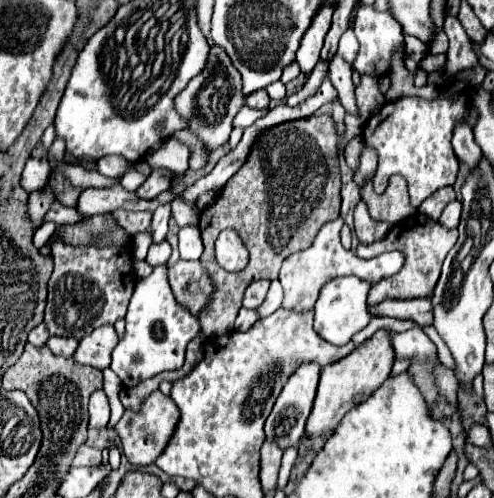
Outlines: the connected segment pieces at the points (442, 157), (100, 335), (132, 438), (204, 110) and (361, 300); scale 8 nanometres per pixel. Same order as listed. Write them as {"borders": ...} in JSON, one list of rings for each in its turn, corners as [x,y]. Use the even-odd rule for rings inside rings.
{"borders":[[[[440,93],[434,101],[426,101],[422,97],[404,97],[389,102],[374,117],[376,125],[372,133],[364,133],[364,141],[372,145],[378,153],[378,169],[374,175],[374,191],[384,193],[388,187],[388,179],[392,175],[402,175],[408,183],[410,203],[412,207],[420,207],[420,203],[436,193],[438,189],[452,185],[458,173],[458,159],[452,151],[450,139],[458,119],[470,119],[476,123],[476,109],[470,103],[466,93],[458,97],[446,97]],[[390,105],[390,111],[388,111]]],[[[102,325],[80,341],[80,345],[74,353],[74,361],[102,371],[102,369],[110,367],[110,353],[114,351],[116,345],[118,345],[116,329],[112,325]]],[[[152,391],[146,401],[142,403],[140,411],[132,411],[132,409],[126,409],[122,419],[114,425],[114,431],[118,433],[122,445],[124,445],[124,453],[128,457],[128,461],[134,465],[134,467],[146,467],[150,463],[154,463],[154,457],[158,457],[162,453],[162,449],[166,447],[170,435],[174,433],[174,425],[178,423],[180,419],[180,413],[178,413],[178,407],[174,405],[174,401],[160,393],[160,391]]],[[[214,45],[210,49],[208,65],[204,67],[204,71],[198,77],[194,77],[188,83],[188,87],[174,99],[178,113],[182,117],[190,117],[188,119],[190,131],[194,131],[200,139],[204,139],[206,149],[210,149],[210,151],[228,141],[230,131],[232,131],[232,121],[234,121],[236,113],[240,111],[240,107],[244,105],[244,101],[246,99],[242,95],[240,73],[234,69],[228,55],[218,45]]],[[[336,277],[334,281],[328,281],[322,287],[320,297],[314,305],[314,309],[316,309],[314,329],[318,331],[318,335],[322,339],[326,339],[328,343],[346,345],[372,319],[372,315],[368,313],[368,305],[366,305],[368,291],[370,291],[370,283],[362,281],[358,277]]]]}

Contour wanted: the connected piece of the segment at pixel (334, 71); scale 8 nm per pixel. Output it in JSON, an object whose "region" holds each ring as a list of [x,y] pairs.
{"region":[[[336,55],[332,59],[332,63],[330,63],[330,81],[334,83],[334,87],[338,91],[338,99],[342,103],[350,103],[350,105],[346,105],[346,111],[350,111],[352,115],[356,115],[352,71],[354,71],[354,67],[350,63],[346,63],[340,55]]]}

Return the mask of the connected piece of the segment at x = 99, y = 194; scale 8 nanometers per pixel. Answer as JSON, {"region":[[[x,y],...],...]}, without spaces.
{"region":[[[120,183],[108,187],[108,189],[94,189],[88,187],[80,199],[78,199],[78,211],[82,215],[102,215],[110,213],[114,209],[128,209],[128,211],[154,211],[158,205],[168,203],[174,199],[172,191],[164,191],[158,199],[154,201],[142,201],[136,193],[126,191]]]}

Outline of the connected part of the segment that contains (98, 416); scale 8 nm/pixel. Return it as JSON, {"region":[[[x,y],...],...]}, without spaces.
{"region":[[[94,391],[90,397],[90,427],[104,429],[110,421],[110,405],[104,391]]]}

